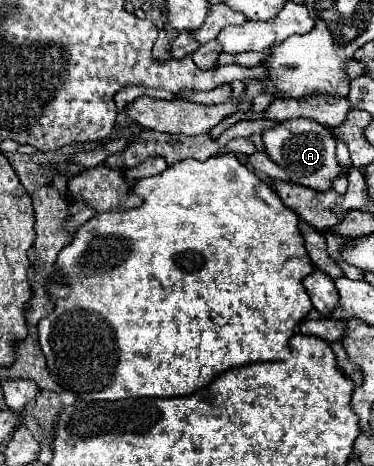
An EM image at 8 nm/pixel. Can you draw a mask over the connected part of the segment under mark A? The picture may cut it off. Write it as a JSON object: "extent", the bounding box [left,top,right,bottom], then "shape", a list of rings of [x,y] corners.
{"extent":[263,119,343,191],"shape":[[[289,119],[279,123],[275,129],[269,129],[263,133],[263,143],[267,149],[267,155],[287,171],[287,175],[293,179],[293,183],[315,189],[315,191],[329,191],[331,181],[343,173],[343,167],[339,165],[335,157],[335,137],[329,131],[329,127],[321,125],[315,119]]]}

